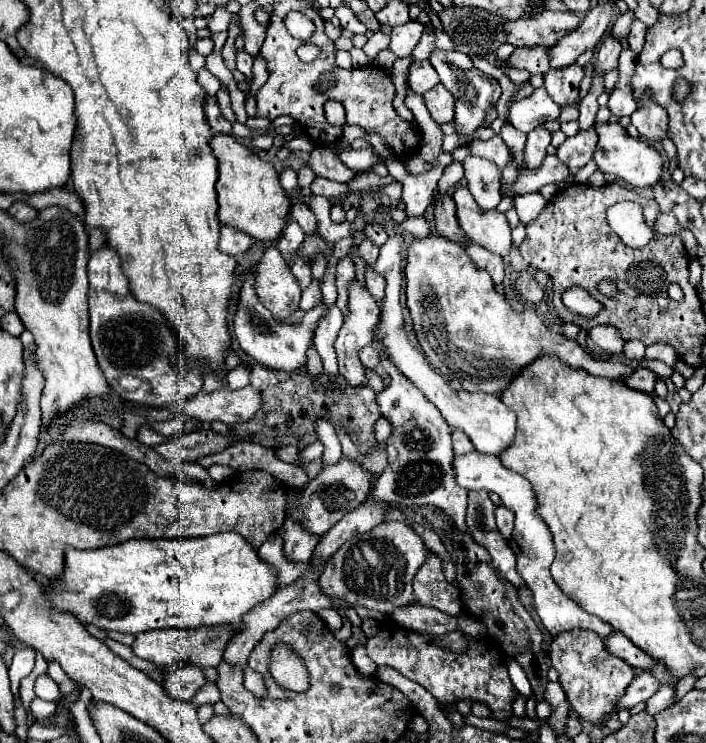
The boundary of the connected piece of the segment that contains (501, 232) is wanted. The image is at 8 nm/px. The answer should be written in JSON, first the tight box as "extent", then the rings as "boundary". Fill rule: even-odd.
{"extent":[453,188,511,256],"boundary":[[[457,188],[453,192],[453,200],[457,204],[459,226],[469,240],[499,256],[507,256],[511,252],[511,226],[503,212],[497,208],[479,210],[479,204],[471,198],[467,188]]]}

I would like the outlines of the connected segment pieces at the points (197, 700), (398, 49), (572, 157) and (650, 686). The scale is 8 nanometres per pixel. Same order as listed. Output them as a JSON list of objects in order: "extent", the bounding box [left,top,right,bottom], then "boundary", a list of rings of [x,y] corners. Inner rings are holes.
[{"extent":[191,682,219,708],"boundary":[[[205,682],[203,688],[199,688],[199,692],[195,694],[195,698],[191,698],[191,702],[199,708],[205,704],[215,704],[219,700],[219,688],[215,686],[215,682]]]},{"extent":[389,20,425,58],"boundary":[[[409,20],[407,24],[393,28],[391,30],[391,44],[389,44],[389,48],[399,58],[411,56],[411,52],[417,46],[423,30],[425,30],[425,26],[421,22],[417,22],[417,20]]]},{"extent":[557,126,597,174],"boundary":[[[595,126],[591,130],[579,130],[575,136],[567,138],[559,148],[557,148],[557,158],[567,164],[569,172],[575,174],[581,166],[585,166],[597,146],[597,132]]]},{"extent":[619,672,659,710],"boundary":[[[639,672],[635,680],[629,684],[625,696],[619,700],[619,710],[621,708],[633,708],[639,702],[647,702],[655,692],[659,690],[659,680],[649,674],[649,672]]]}]

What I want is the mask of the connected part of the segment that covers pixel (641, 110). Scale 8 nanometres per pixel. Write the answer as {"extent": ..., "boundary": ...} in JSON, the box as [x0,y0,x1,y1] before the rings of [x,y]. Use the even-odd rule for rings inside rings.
{"extent":[631,90,667,142],"boundary":[[[645,90],[639,108],[631,116],[631,124],[639,130],[639,134],[651,142],[659,142],[667,134],[667,112],[653,100],[651,92]]]}

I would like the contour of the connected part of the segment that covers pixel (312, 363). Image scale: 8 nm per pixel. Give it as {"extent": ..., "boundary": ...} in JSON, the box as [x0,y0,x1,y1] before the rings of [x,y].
{"extent":[307,348,323,380],"boundary":[[[311,348],[311,352],[309,352],[309,362],[307,362],[307,374],[315,380],[315,378],[319,378],[321,370],[323,370],[321,358],[319,358],[319,354],[315,352],[315,348]]]}

